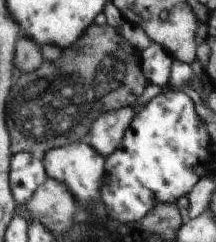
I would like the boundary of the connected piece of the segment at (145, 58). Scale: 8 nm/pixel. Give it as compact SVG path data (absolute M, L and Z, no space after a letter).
M152 42L141 52L142 70L152 84L164 87L170 80L170 67L174 60L164 48Z

